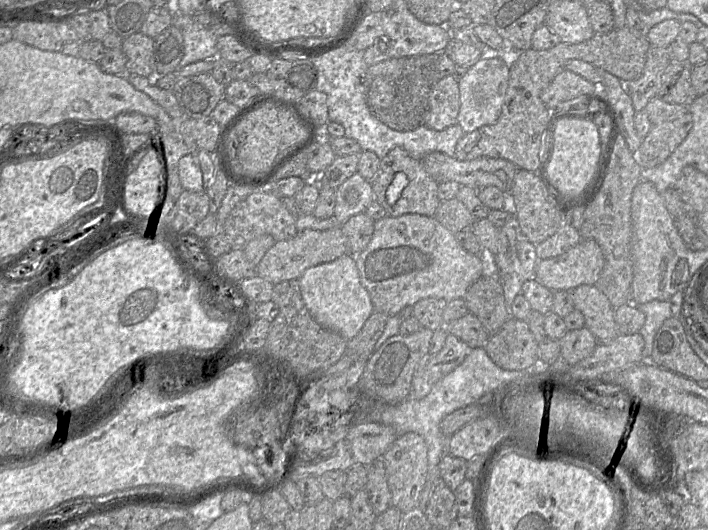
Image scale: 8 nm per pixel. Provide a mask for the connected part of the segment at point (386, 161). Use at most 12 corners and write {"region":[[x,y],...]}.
{"region":[[402,148],[371,180],[387,215],[434,216],[438,182]]}

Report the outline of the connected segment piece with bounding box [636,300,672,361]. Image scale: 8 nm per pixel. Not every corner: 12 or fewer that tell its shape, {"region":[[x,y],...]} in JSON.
{"region":[[669,301],[636,304],[645,315],[639,334],[644,361],[650,361],[652,343],[663,322],[672,317]]}

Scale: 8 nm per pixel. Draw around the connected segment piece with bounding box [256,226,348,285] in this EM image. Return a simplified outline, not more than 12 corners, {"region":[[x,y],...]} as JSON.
{"region":[[341,226],[277,241],[256,267],[276,285],[348,253]]}

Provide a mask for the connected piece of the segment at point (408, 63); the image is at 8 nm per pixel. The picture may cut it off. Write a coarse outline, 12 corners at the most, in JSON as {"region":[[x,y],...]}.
{"region":[[443,52],[369,65],[362,88],[389,128],[425,125],[434,85],[456,64]]}

